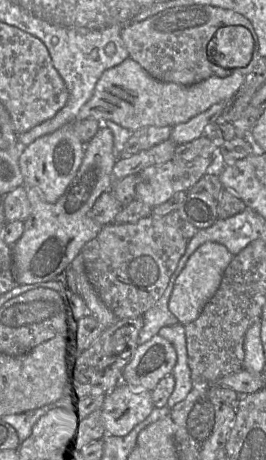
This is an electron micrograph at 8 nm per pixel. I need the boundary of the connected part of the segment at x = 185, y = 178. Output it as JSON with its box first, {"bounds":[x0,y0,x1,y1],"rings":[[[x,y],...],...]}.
{"bounds":[136,156,213,207],"rings":[[[199,156],[192,161],[171,159],[161,165],[151,166],[139,173],[136,199],[157,207],[180,191],[191,189],[206,173],[213,159]]]}

